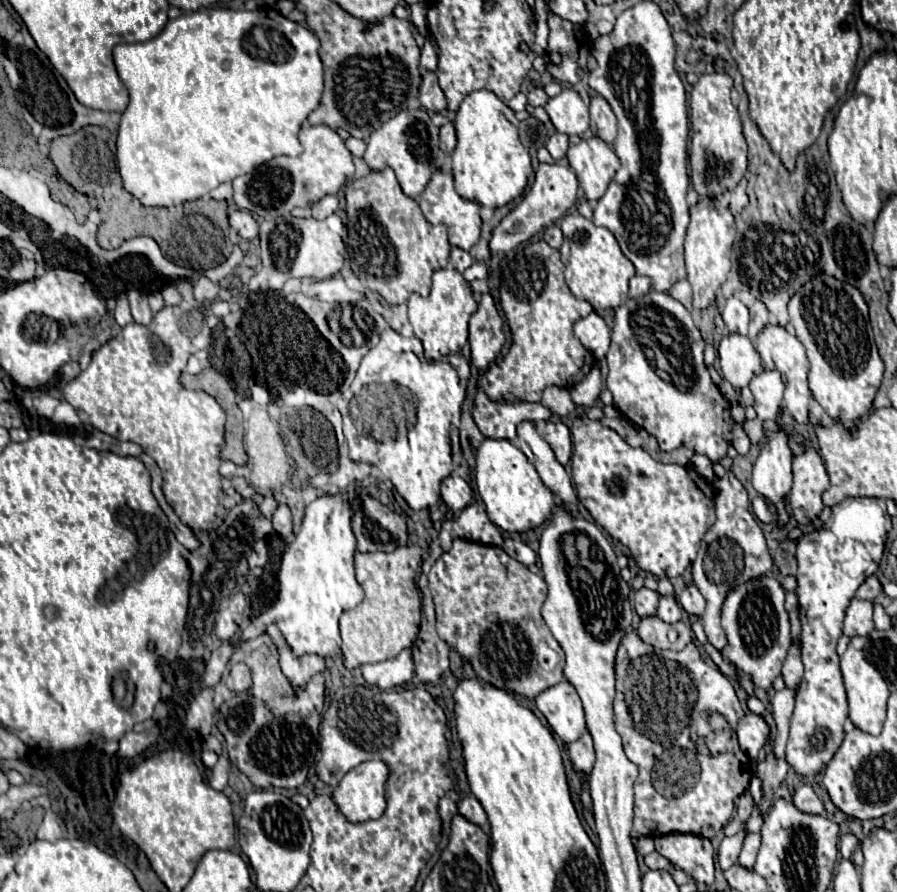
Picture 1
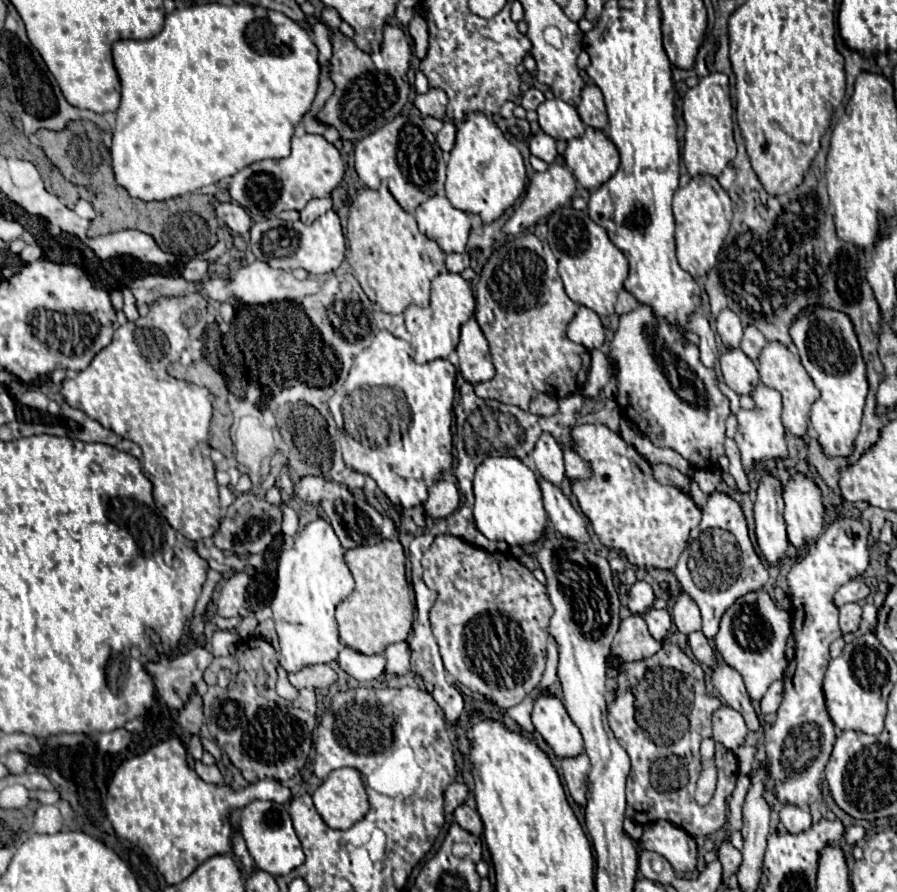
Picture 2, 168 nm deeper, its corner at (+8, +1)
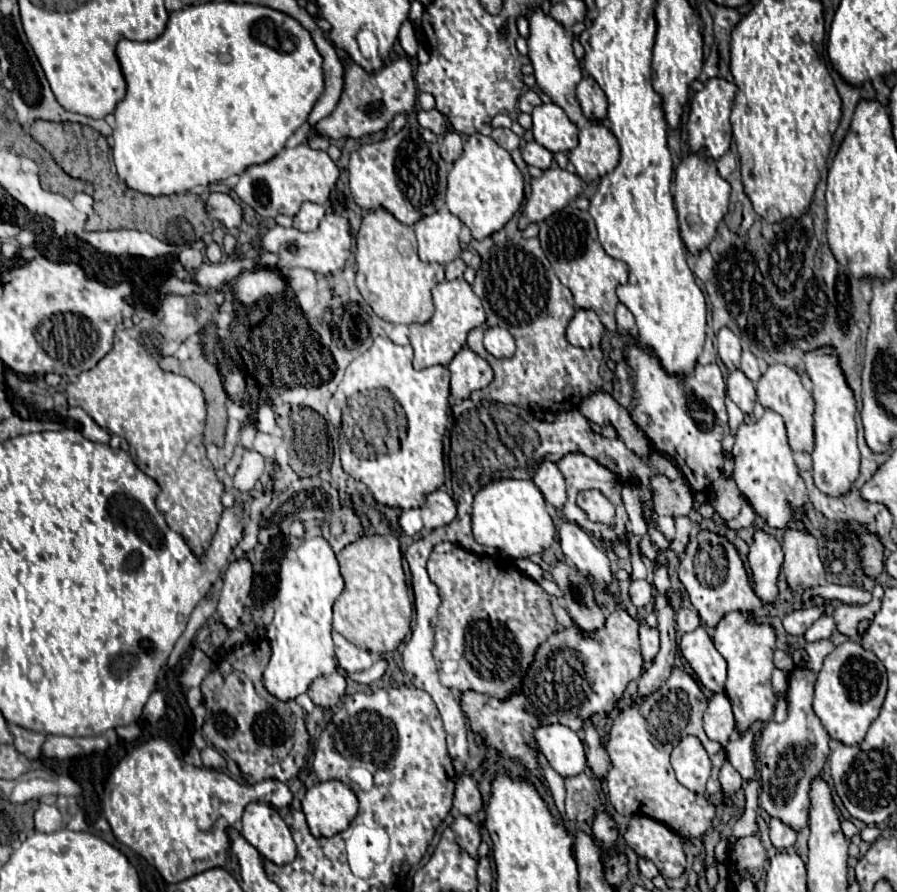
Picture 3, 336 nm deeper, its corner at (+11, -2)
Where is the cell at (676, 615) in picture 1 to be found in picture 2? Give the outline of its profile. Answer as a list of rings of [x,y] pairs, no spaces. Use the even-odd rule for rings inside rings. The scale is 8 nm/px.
[[[650,608],[650,610],[644,614],[644,620],[646,620],[648,632],[652,634],[654,640],[664,640],[664,636],[668,634],[668,630],[670,630],[670,626],[672,626],[672,620],[670,620],[668,610]]]

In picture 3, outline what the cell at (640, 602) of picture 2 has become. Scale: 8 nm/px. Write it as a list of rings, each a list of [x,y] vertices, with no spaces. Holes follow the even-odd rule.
[[[633,581],[631,587],[629,587],[629,597],[631,597],[631,603],[641,609],[645,607],[647,603],[653,601],[653,595],[651,595],[651,585],[647,581]]]

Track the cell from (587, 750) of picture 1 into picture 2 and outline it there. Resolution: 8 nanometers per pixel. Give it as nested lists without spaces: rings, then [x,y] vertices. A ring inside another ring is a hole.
[[[582,752],[578,758],[562,758],[562,772],[568,786],[570,796],[578,806],[586,804],[586,778],[588,778],[590,760],[586,752]]]

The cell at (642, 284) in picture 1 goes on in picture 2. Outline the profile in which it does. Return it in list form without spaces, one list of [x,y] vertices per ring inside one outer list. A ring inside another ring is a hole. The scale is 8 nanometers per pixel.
[[[622,290],[620,296],[618,296],[618,302],[616,302],[616,314],[620,316],[620,314],[624,314],[624,312],[632,312],[632,310],[636,310],[636,308],[638,308],[636,298],[634,298],[630,292]]]

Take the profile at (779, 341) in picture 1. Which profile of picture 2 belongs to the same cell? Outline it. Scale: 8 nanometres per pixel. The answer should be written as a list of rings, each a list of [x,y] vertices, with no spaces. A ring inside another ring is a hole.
[[[768,342],[764,346],[764,350],[762,350],[760,358],[758,358],[758,372],[760,372],[760,380],[762,380],[764,386],[774,388],[774,390],[778,390],[782,394],[782,404],[784,404],[782,422],[784,422],[784,428],[788,432],[792,432],[794,436],[802,438],[808,432],[810,408],[820,396],[818,388],[812,384],[812,378],[808,376],[808,372],[800,364],[800,360],[794,358],[792,352],[786,346],[782,346],[780,342]]]

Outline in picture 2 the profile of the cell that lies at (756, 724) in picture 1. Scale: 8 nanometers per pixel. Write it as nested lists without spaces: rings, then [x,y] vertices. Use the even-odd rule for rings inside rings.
[[[722,704],[714,714],[712,714],[712,738],[720,744],[724,744],[730,750],[736,750],[738,746],[744,744],[748,734],[746,722],[740,712],[734,708]]]

